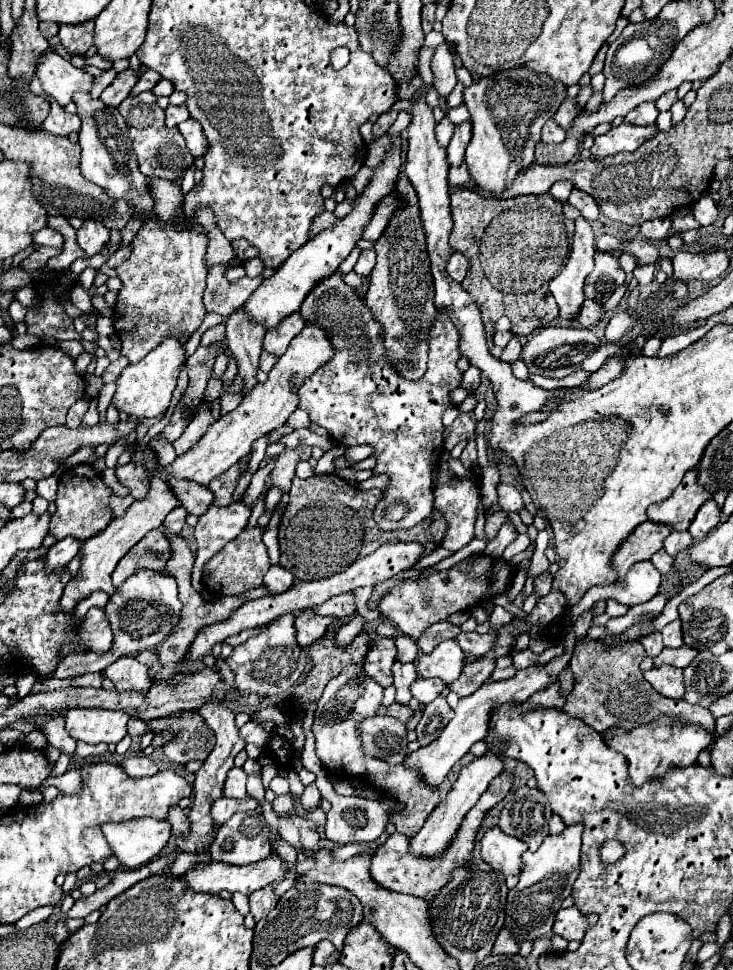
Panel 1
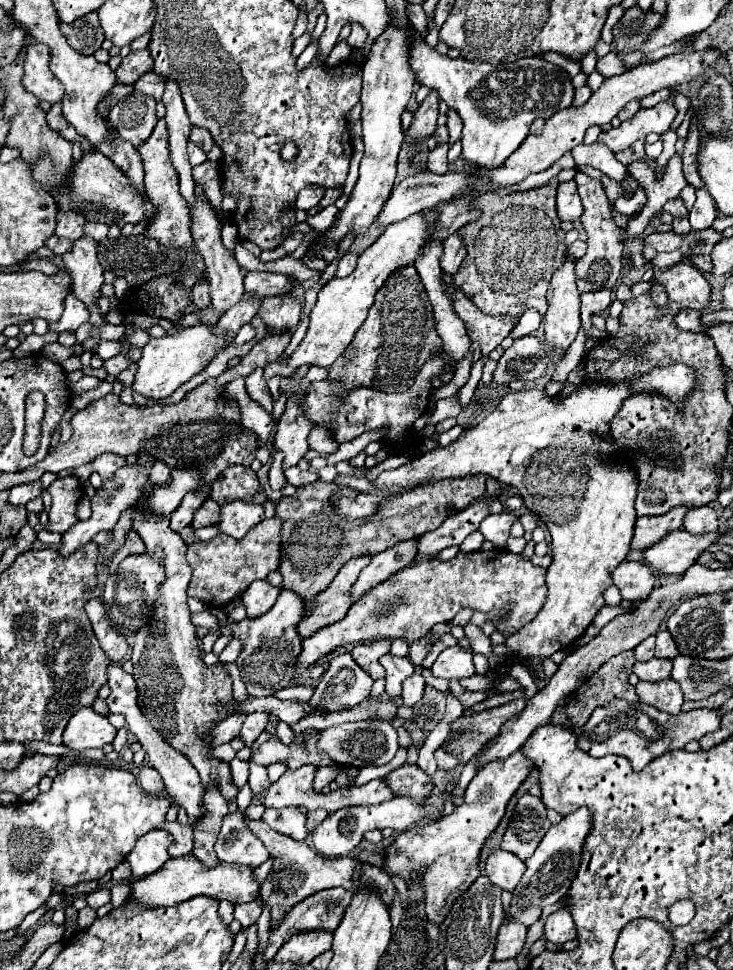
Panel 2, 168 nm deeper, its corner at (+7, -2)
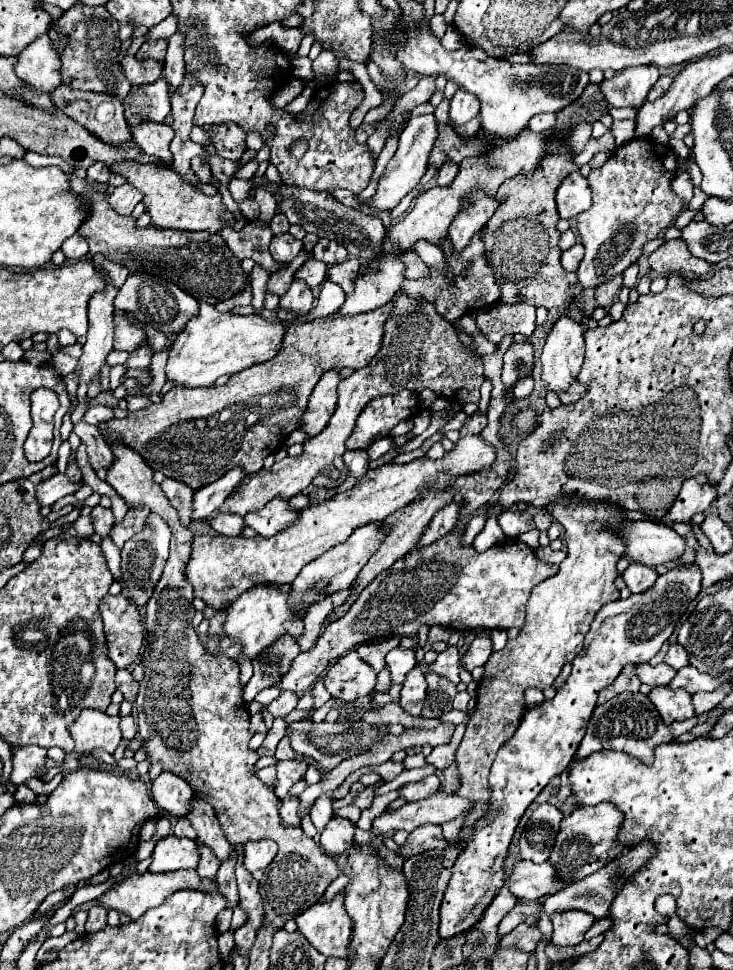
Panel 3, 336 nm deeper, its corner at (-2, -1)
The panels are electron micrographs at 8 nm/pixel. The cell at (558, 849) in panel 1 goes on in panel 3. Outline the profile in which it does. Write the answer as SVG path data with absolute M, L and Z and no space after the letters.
M606 802L598 806L576 808L560 822L560 832L556 836L556 844L552 848L548 862L556 866L558 878L562 878L566 886L586 878L588 874L598 872L602 866L606 866L610 860L622 854L620 846L616 846L616 834L620 830L622 818L622 812L618 812L612 804Z

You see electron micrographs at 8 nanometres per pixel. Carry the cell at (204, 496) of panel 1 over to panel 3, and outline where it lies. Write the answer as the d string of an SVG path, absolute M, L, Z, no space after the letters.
M216 514L210 520L210 526L224 536L238 536L244 528L244 520L238 514Z

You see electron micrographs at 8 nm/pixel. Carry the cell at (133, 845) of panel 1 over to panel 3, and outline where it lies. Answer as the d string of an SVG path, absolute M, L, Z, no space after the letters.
M166 836L156 842L156 848L152 852L152 864L150 872L170 872L170 870L182 870L182 868L196 868L198 864L198 850L196 842L190 838L178 838L178 836Z

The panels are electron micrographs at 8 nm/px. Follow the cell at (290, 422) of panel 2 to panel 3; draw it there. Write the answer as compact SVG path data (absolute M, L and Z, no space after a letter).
M338 370L324 372L318 384L314 386L308 406L300 418L298 430L306 432L308 438L314 438L322 432L322 428L328 424L336 410L336 386L340 382Z

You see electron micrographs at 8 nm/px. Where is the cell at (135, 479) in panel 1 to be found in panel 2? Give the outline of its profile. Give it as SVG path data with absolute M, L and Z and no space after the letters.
M103 453L97 459L91 461L93 471L97 471L101 475L101 479L109 479L109 475L113 475L113 471L117 471L119 467L125 467L125 459L121 459L121 455L109 455Z

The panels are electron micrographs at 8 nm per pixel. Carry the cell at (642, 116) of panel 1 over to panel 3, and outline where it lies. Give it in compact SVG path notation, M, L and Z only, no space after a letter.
M636 66L618 72L610 80L600 82L600 92L616 108L640 108L646 102L646 94L660 78L654 66Z

